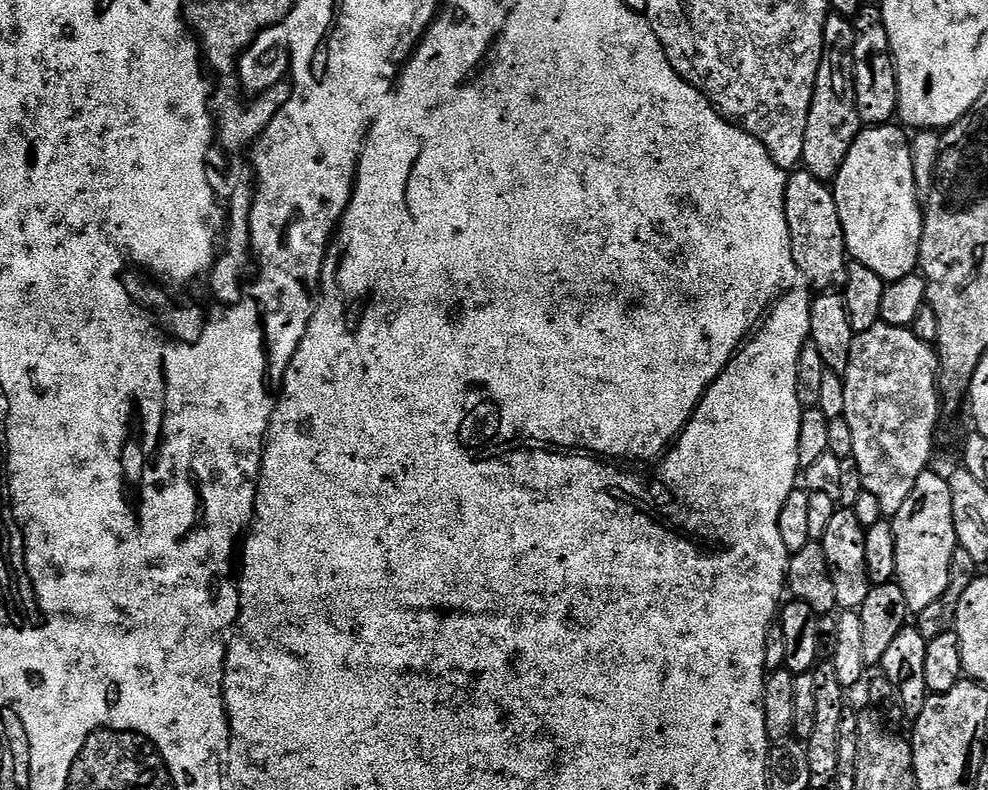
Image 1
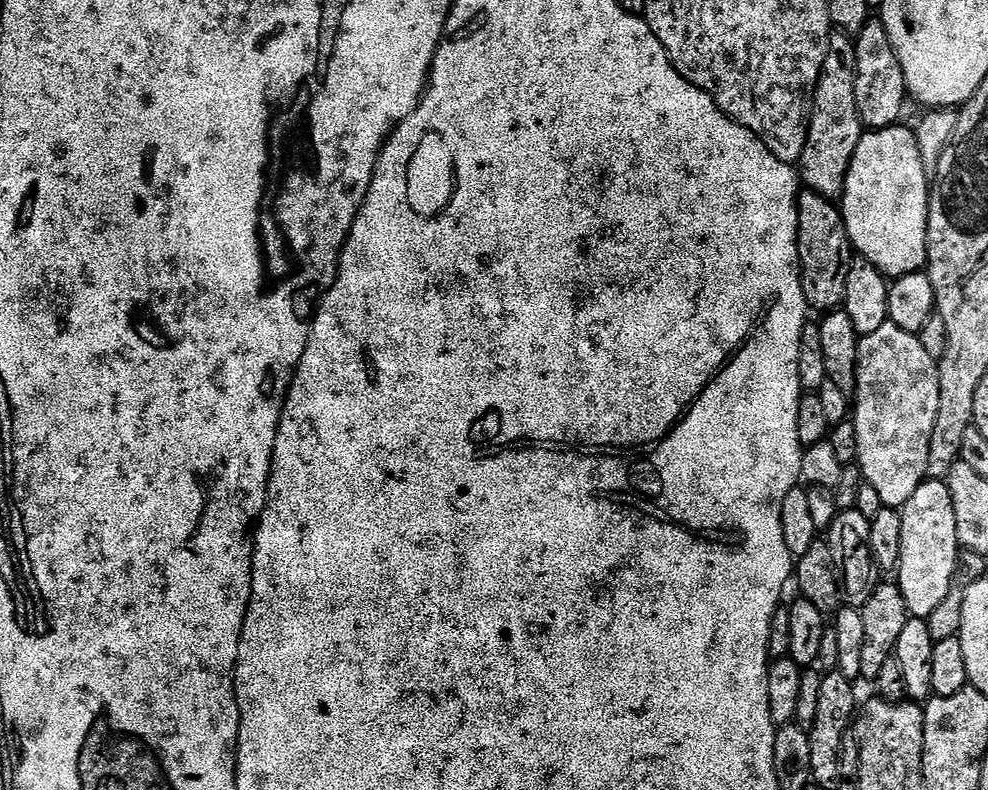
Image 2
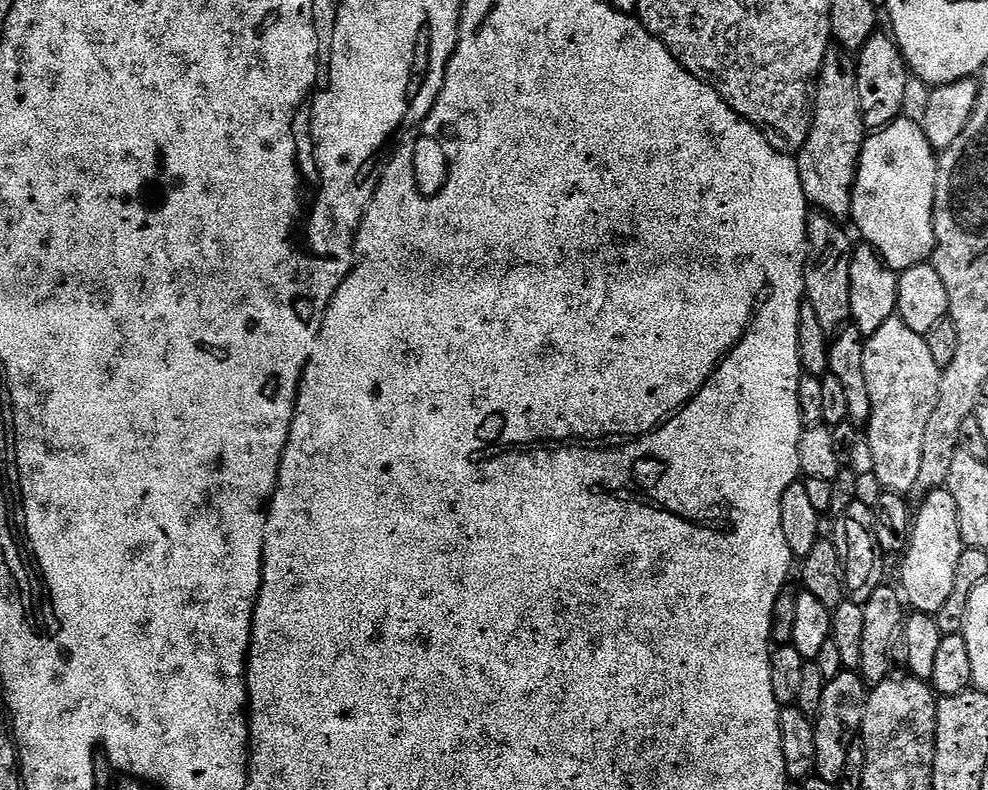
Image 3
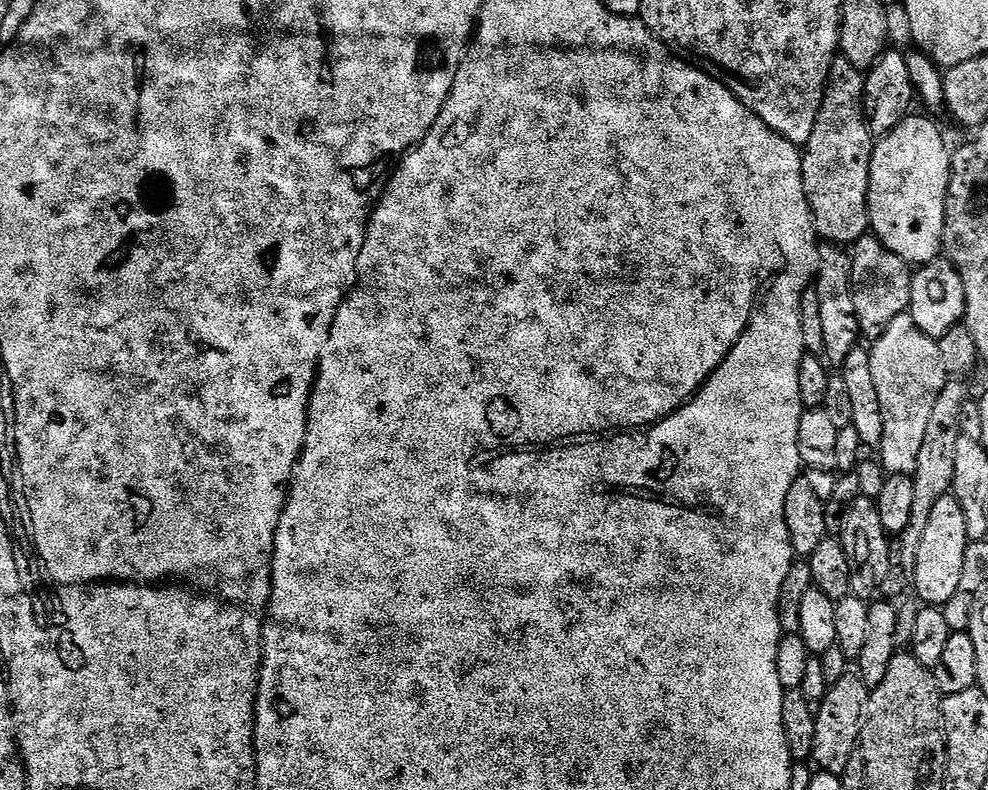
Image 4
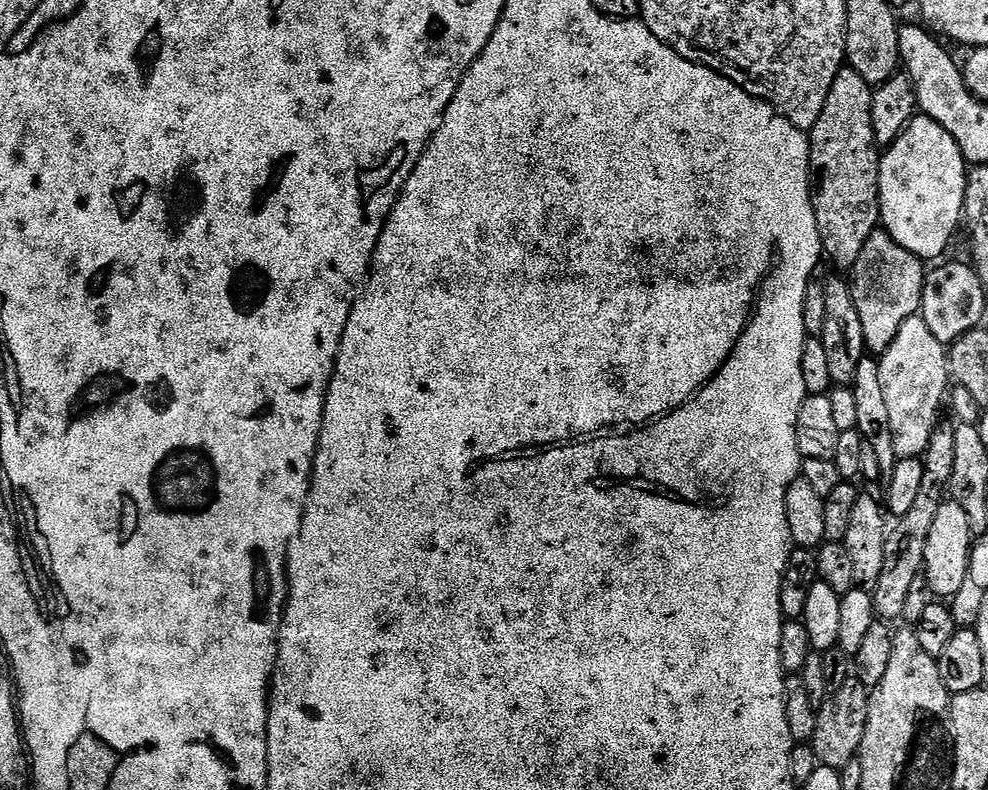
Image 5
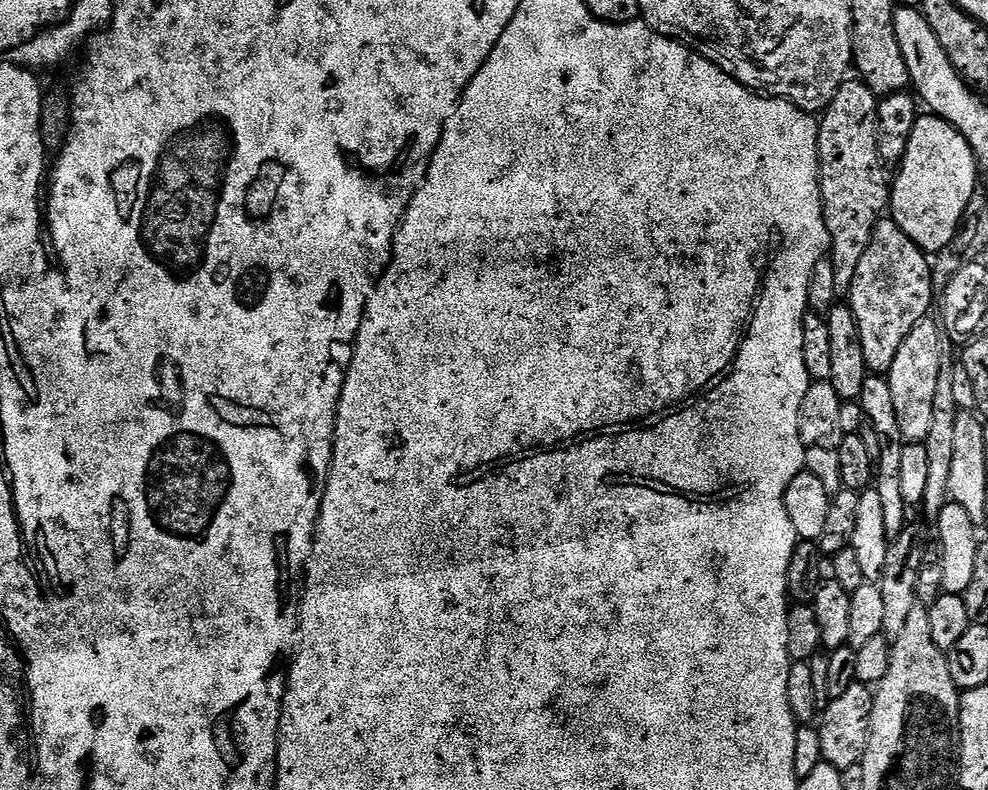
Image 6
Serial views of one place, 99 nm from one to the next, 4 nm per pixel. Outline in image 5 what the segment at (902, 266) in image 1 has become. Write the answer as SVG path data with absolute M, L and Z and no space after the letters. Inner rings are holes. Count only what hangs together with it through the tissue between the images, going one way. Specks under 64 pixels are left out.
M923 114L913 116L900 137L883 149L880 158L880 224L883 231L891 234L898 246L910 250L910 254L919 256L921 260L939 261L952 235L961 231L969 171L970 165L958 142L954 142L954 138L950 138L950 134L942 130L938 122Z

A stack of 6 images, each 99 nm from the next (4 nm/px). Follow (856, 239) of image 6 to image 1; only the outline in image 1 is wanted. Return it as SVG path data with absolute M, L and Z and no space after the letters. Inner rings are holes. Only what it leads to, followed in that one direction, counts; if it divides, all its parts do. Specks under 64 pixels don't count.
M829 14L824 27L825 53L818 70L810 114L806 118L806 142L802 161L807 172L825 182L835 181L838 170L842 170L842 162L846 162L846 154L850 154L850 146L854 146L857 134L862 131L856 105L854 66L848 53L855 38L856 26L849 17Z

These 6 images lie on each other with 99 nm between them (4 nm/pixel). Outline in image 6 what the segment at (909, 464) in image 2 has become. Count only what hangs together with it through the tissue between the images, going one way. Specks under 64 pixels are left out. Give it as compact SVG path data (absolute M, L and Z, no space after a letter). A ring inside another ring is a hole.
M925 318L906 334L906 342L902 342L898 355L894 358L894 366L886 373L890 382L890 395L894 398L894 414L898 414L898 430L902 430L905 441L924 442L930 434L930 426L934 426L934 396L937 383L942 379L940 367L944 364L944 344L940 341L942 328L932 318Z

